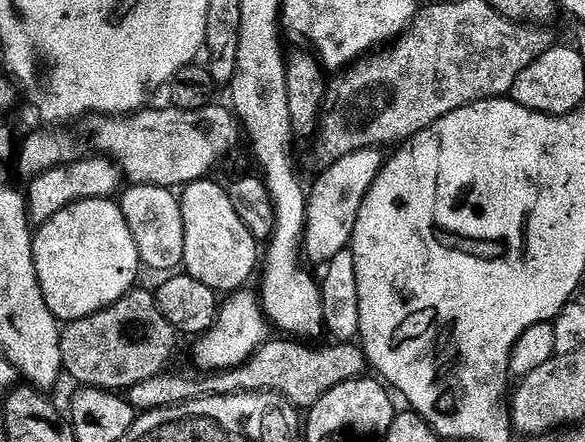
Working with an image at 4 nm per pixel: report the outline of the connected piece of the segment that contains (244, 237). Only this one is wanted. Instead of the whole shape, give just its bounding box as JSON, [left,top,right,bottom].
[179,180,258,295]

